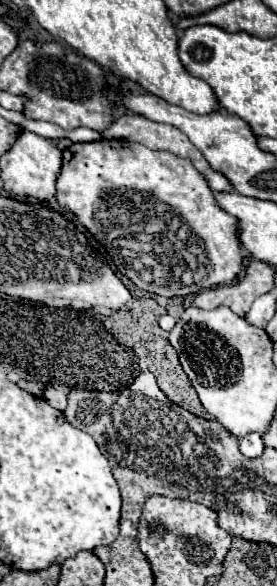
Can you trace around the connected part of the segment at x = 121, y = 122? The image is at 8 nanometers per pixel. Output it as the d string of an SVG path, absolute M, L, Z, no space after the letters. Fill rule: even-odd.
M124 113L124 115L120 115L120 117L118 117L118 119L104 131L104 139L138 141L138 143L146 145L148 149L154 149L154 151L170 151L170 153L174 153L174 155L178 155L178 157L186 157L186 159L190 159L192 165L206 177L206 181L208 181L208 185L210 185L212 191L216 191L216 193L218 193L218 191L234 191L232 185L230 185L230 181L228 181L224 175L212 171L210 165L206 163L206 159L202 157L202 153L200 153L200 151L190 143L190 139L188 139L180 129L176 129L174 125L166 125L166 123L158 123L158 121L150 121L150 119L142 117L142 115L130 115L130 113Z

